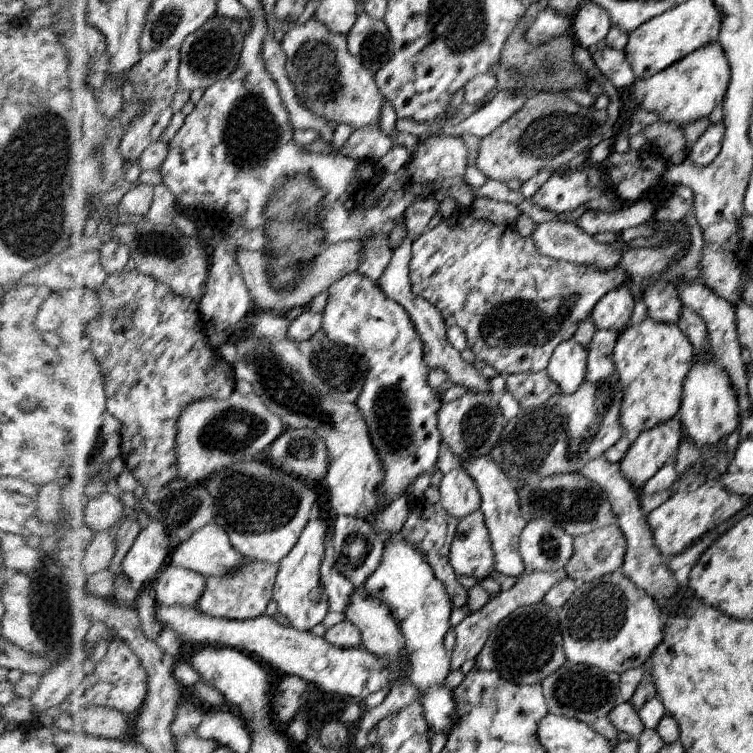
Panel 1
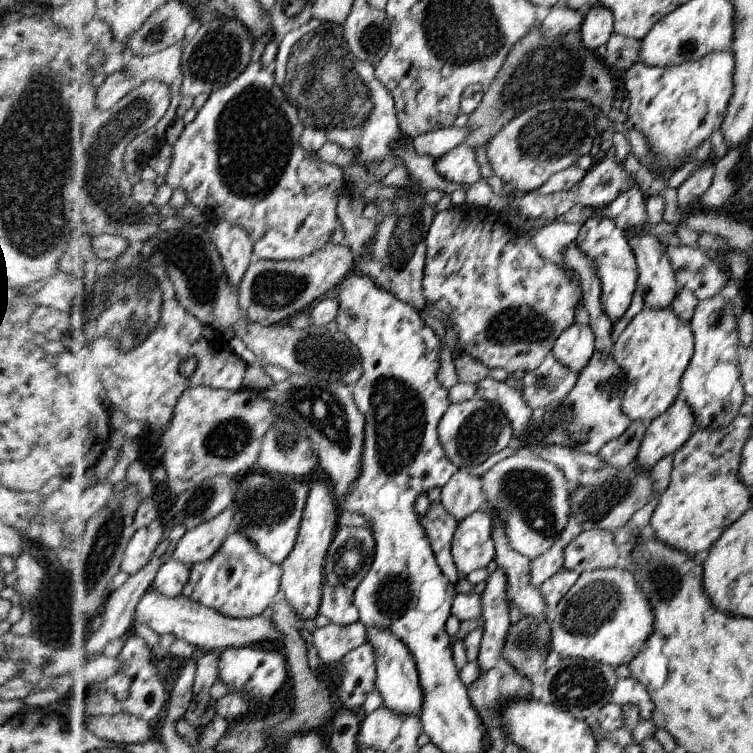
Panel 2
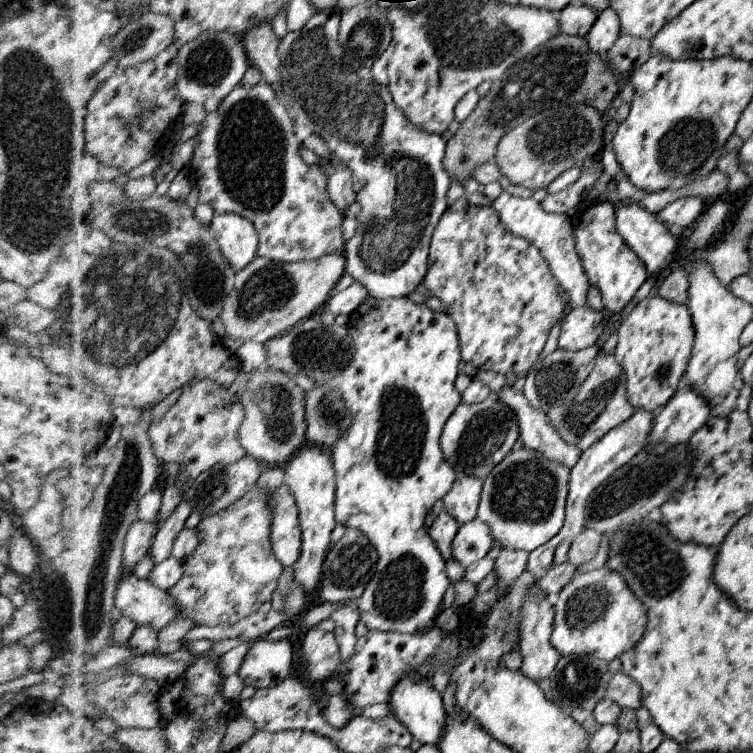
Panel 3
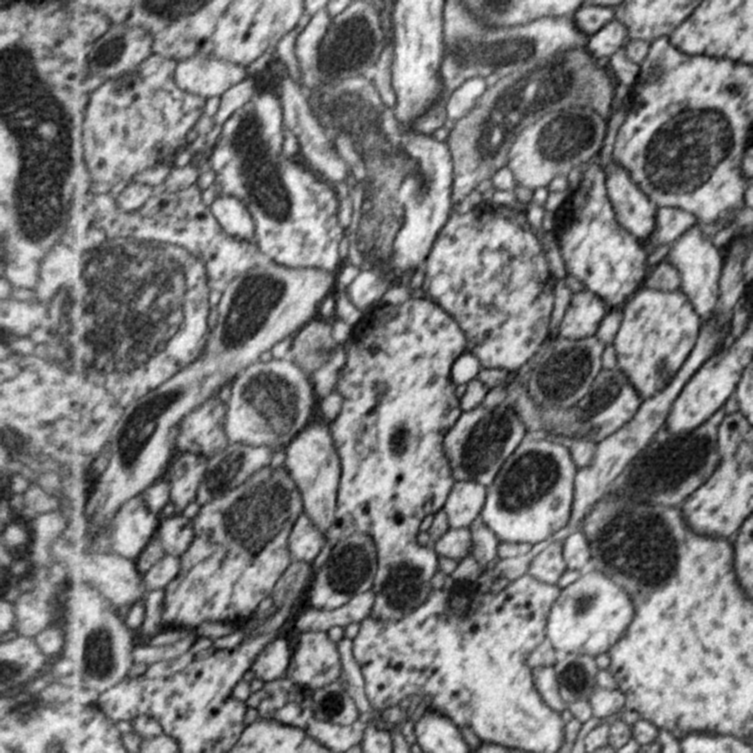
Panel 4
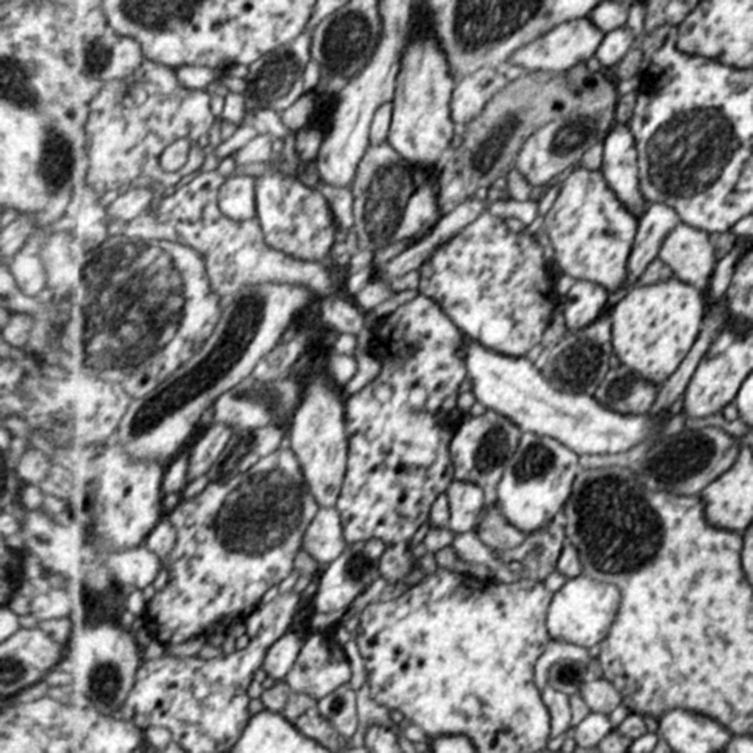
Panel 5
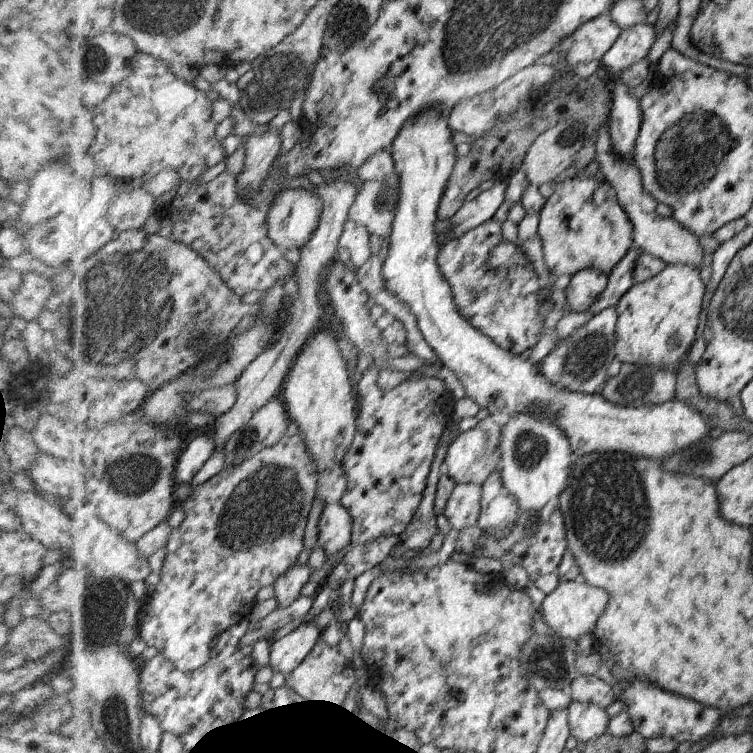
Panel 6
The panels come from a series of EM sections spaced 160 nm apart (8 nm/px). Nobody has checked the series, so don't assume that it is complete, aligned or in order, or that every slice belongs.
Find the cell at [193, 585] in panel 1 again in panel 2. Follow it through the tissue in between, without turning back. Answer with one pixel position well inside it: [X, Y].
[174, 578]

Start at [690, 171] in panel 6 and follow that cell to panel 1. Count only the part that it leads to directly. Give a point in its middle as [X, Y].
[686, 91]

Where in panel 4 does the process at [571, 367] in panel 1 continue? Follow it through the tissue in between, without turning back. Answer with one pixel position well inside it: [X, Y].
[586, 312]

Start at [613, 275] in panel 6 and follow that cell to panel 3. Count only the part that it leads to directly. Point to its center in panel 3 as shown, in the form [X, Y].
[684, 211]

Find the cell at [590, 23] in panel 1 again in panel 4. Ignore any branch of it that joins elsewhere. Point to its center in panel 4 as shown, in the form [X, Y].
[606, 43]

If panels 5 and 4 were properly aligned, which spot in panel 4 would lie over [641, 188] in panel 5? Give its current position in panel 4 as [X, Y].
[641, 188]

